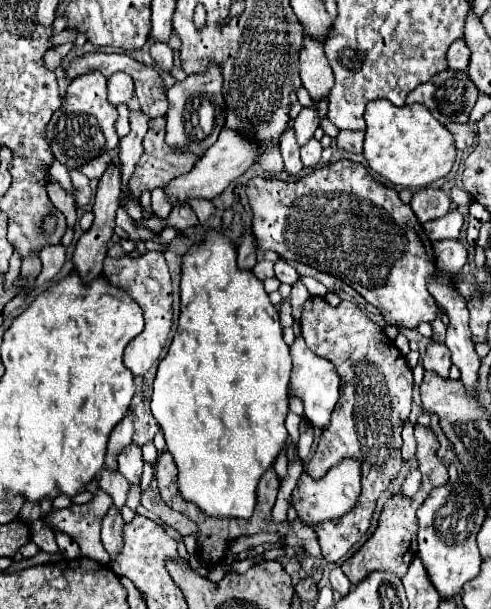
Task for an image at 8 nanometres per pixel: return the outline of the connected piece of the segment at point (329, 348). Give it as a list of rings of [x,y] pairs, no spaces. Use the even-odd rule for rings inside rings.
[[[312,296],[304,304],[300,324],[304,324],[302,336],[308,348],[314,354],[330,360],[342,380],[340,400],[306,470],[314,480],[318,480],[342,458],[358,458],[362,462],[362,498],[358,500],[356,508],[340,518],[324,520],[322,524],[314,526],[324,560],[338,562],[370,528],[378,496],[388,488],[402,468],[400,432],[410,414],[414,382],[412,370],[394,342],[382,332],[382,328],[368,320],[368,316],[356,304],[342,302],[338,308],[334,308],[324,298]]]

